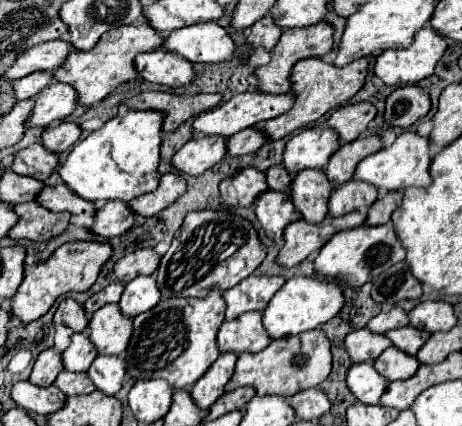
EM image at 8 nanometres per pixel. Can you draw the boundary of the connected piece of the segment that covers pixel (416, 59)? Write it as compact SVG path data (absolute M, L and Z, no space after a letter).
M424 27L416 33L410 47L382 51L376 57L372 71L384 81L384 85L412 85L434 73L434 67L442 59L444 51L444 37L436 37L432 29Z

